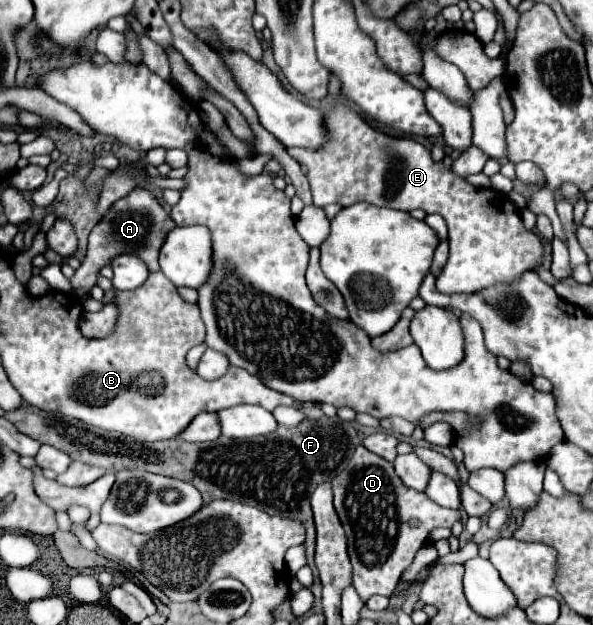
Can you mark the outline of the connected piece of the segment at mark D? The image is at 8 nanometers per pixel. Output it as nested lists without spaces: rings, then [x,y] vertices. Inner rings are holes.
[[[364,446],[356,448],[348,468],[332,480],[334,508],[348,536],[348,554],[354,566],[354,588],[366,602],[370,596],[392,596],[396,584],[406,566],[414,560],[414,554],[422,548],[434,528],[452,528],[460,520],[458,510],[448,510],[432,500],[424,492],[404,486],[394,466],[382,460]],[[410,520],[418,520],[418,526],[410,526]]]

